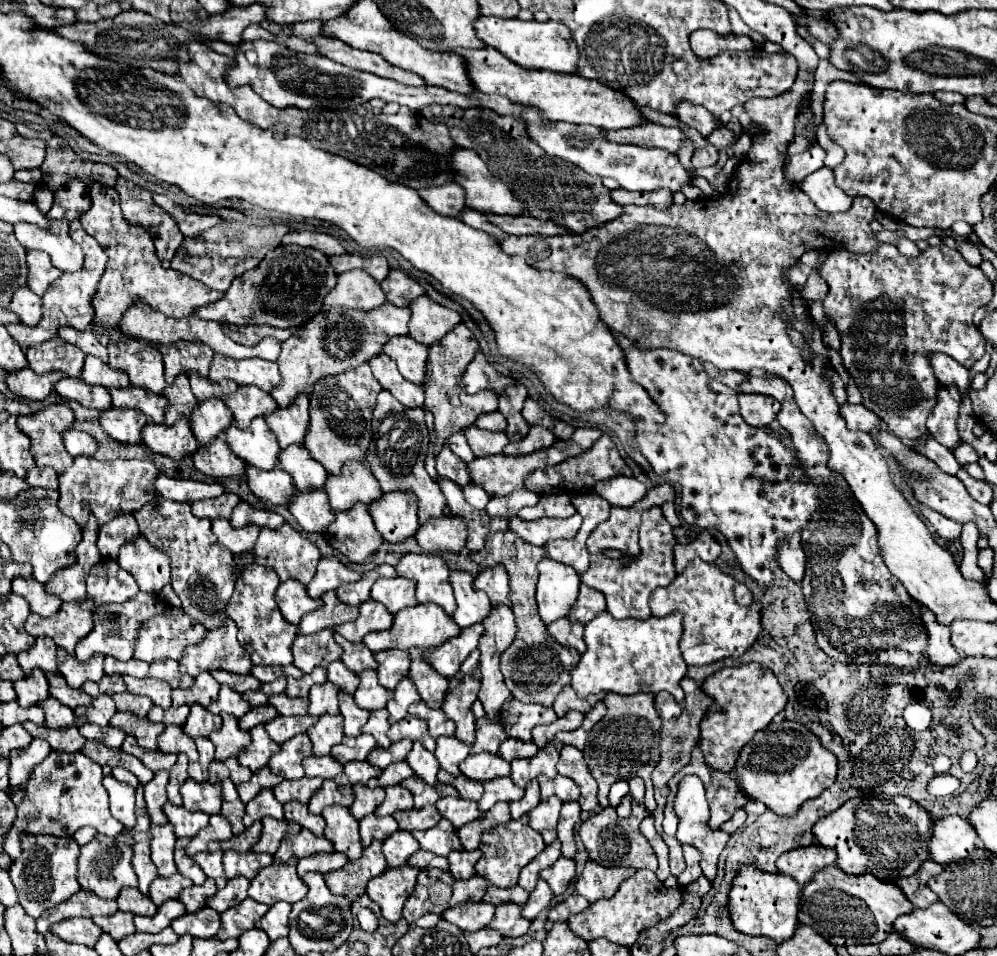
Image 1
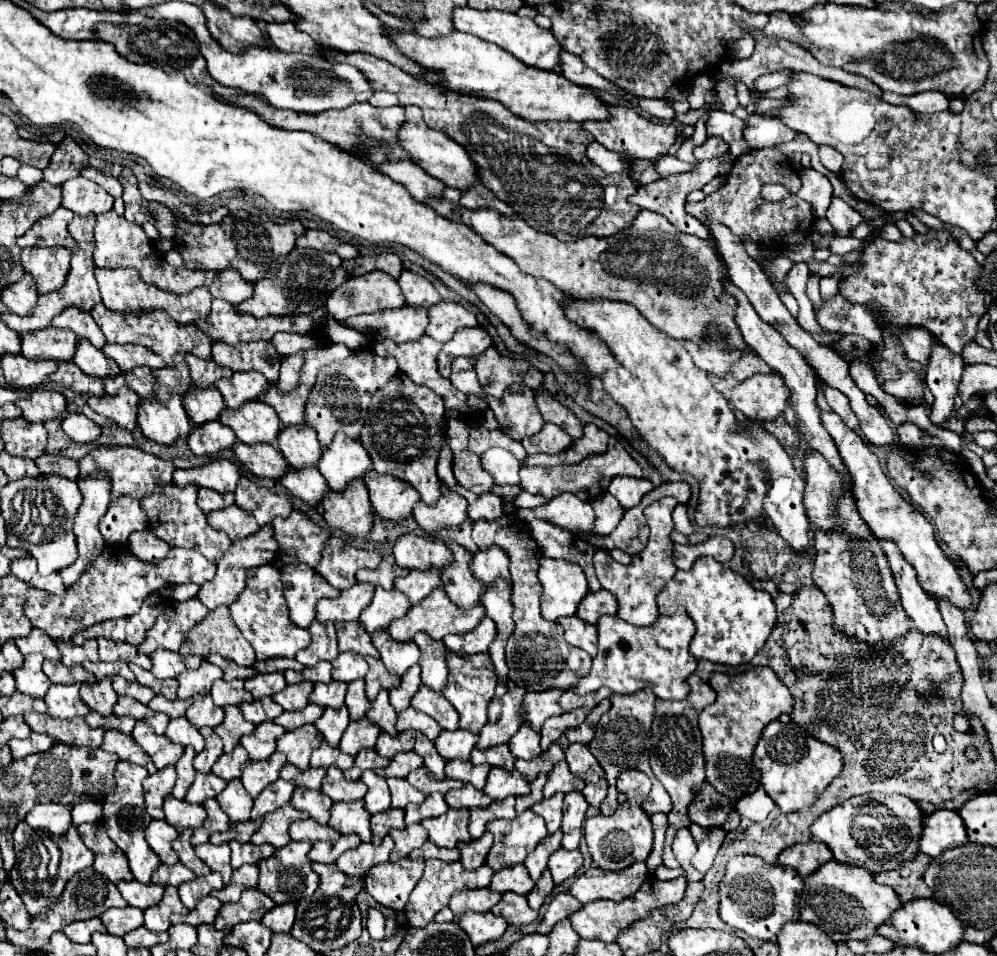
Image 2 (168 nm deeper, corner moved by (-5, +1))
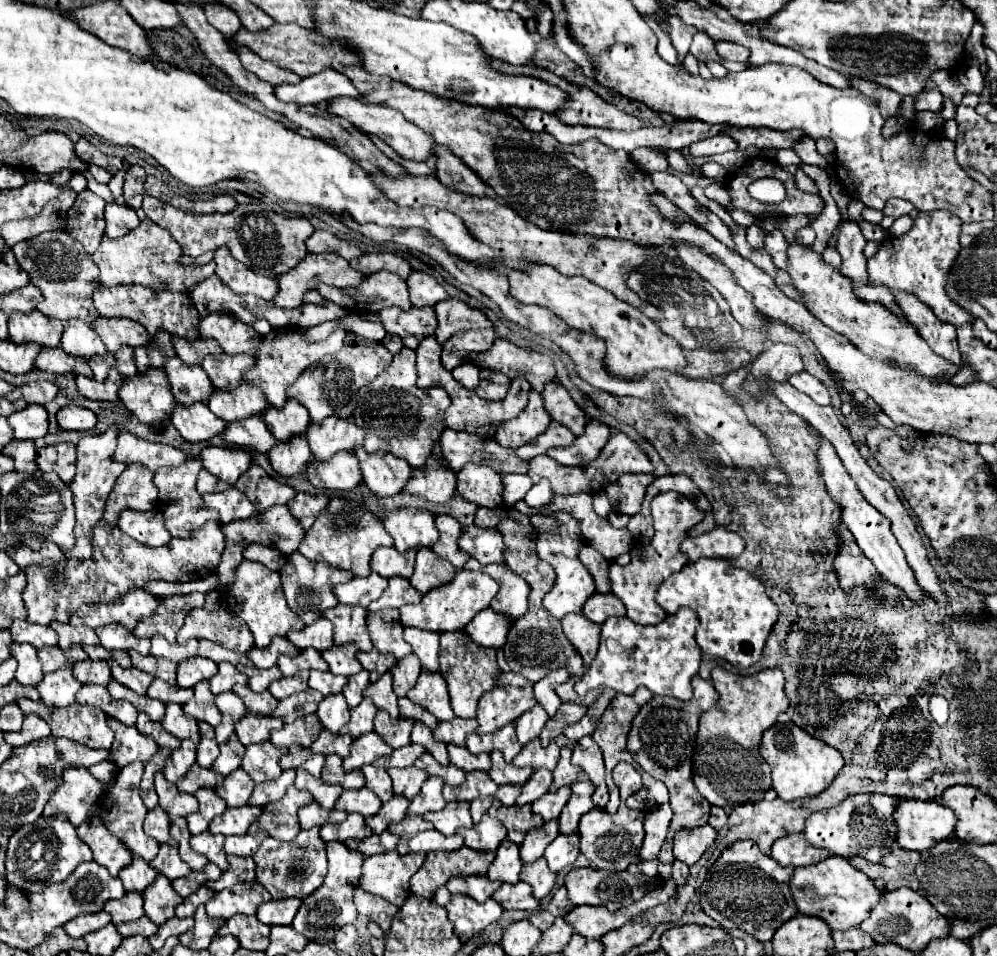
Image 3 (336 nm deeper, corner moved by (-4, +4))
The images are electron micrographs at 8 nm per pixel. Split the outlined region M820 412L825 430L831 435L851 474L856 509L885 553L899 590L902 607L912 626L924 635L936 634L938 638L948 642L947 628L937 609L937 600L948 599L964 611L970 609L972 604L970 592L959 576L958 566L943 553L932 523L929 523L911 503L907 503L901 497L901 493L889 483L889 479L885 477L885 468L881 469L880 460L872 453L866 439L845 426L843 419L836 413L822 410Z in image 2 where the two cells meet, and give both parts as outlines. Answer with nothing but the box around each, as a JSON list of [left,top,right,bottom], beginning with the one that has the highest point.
[[820,410,972,610],[876,538,948,642]]

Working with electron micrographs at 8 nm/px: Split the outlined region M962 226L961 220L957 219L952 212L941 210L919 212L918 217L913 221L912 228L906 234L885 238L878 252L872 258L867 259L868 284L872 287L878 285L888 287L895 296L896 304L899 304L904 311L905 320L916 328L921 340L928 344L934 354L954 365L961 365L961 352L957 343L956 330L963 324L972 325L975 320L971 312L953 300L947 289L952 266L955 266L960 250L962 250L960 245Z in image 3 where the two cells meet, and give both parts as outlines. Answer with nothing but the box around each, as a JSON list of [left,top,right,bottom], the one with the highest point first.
[[867,210,975,329],[891,290,961,365]]

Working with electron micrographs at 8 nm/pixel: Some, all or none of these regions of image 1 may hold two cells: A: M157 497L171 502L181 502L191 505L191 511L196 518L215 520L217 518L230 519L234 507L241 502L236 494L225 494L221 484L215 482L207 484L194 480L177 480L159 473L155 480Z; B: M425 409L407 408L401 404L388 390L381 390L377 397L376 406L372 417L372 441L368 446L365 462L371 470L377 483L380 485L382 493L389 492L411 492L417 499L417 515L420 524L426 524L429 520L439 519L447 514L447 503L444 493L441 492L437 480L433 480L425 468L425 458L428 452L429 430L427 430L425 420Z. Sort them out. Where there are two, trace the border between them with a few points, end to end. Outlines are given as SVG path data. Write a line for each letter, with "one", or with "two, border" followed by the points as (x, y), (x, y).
A: two, border (224, 494), (221, 493), (216, 497), (202, 499), (191, 505)
B: one

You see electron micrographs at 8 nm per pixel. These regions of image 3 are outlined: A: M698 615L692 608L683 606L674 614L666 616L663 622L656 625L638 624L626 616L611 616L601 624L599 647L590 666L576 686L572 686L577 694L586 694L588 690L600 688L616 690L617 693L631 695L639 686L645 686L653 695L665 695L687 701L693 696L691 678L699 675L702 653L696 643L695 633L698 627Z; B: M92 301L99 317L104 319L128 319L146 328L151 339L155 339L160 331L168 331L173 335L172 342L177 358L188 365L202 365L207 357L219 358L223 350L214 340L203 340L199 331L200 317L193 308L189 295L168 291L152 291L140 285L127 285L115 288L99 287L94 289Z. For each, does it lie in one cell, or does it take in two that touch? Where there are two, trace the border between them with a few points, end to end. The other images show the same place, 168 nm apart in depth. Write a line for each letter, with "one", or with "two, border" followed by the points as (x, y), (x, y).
A: one
B: two, border (173, 336), (177, 335), (188, 340), (200, 337)

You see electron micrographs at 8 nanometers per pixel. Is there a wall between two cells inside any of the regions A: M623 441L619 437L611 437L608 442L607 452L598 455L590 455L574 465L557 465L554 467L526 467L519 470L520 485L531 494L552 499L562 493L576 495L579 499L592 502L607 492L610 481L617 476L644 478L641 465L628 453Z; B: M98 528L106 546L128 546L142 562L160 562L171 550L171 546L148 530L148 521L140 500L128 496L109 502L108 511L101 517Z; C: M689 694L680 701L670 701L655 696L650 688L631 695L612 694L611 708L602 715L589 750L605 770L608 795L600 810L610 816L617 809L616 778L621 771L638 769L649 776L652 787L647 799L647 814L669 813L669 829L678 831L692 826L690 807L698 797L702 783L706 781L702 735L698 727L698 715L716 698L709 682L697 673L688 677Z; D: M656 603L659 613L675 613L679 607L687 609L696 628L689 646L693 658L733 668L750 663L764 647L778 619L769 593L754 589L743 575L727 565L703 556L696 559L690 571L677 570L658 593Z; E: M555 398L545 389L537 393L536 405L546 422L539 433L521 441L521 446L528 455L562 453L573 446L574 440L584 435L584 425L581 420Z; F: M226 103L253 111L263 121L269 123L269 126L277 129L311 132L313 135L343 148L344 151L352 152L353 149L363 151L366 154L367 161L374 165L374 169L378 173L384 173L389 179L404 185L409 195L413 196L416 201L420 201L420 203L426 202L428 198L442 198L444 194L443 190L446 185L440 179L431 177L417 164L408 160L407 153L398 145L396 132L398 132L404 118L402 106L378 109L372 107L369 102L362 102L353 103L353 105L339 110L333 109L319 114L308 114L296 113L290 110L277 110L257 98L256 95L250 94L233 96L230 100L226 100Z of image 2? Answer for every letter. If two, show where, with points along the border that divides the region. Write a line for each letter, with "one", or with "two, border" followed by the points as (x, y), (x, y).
A: one
B: two, border (147, 529), (134, 530), (127, 537), (126, 545)
C: two, border (658, 698), (654, 702), (651, 719), (648, 760), (650, 770), (671, 799), (669, 812)
D: one
E: two, border (546, 422), (557, 424), (573, 440)
F: two, border (407, 160), (403, 158), (385, 160), (374, 165)

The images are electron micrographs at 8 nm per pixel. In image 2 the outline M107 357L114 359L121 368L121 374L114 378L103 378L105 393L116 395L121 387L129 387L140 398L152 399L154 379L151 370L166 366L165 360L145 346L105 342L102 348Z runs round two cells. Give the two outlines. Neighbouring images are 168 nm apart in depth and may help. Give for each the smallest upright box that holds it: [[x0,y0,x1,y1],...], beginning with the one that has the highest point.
[[102,342,166,371],[102,366,154,399]]

